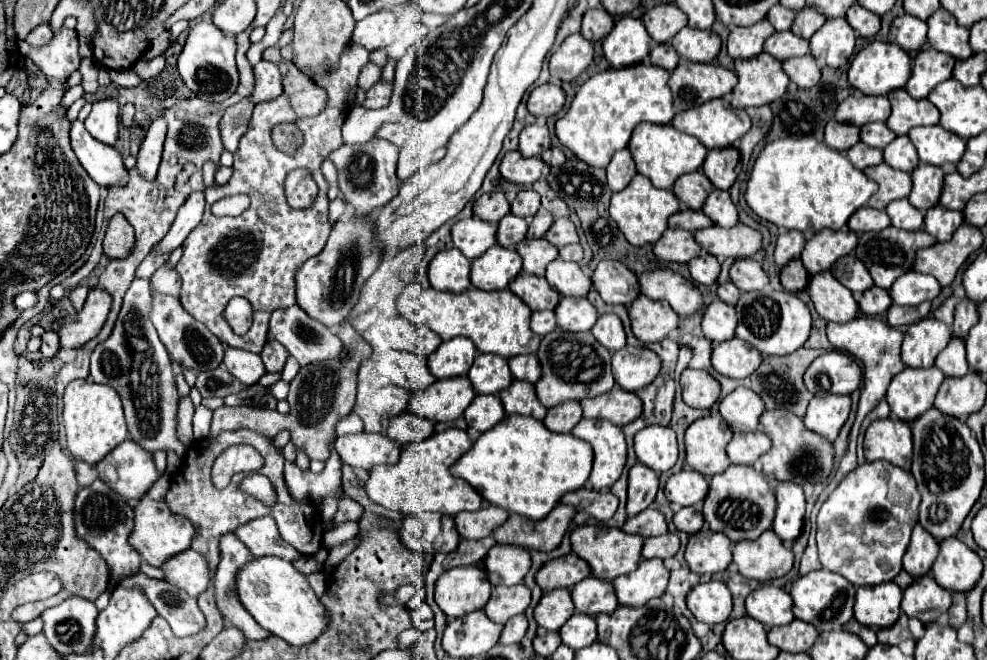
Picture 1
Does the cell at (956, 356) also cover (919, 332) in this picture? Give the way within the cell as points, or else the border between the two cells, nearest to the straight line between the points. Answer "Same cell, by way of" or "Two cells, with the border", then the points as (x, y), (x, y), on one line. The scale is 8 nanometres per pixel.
Two cells, with the border (935, 366), (936, 357), (945, 349), (945, 346), (948, 346), (948, 343), (950, 343), (953, 336)

